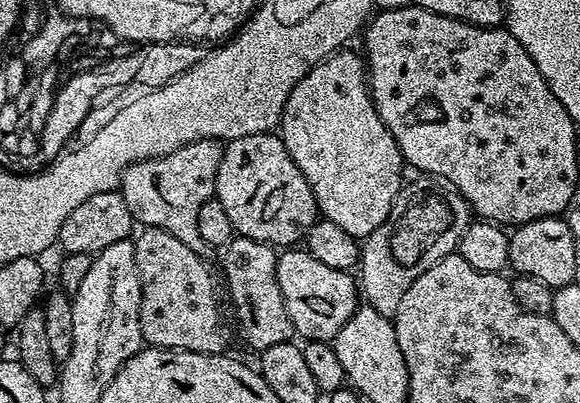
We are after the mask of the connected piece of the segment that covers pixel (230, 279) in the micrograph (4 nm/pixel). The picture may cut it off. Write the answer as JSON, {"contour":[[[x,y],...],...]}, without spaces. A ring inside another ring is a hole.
{"contour":[[[236,236],[221,251],[222,274],[234,301],[234,310],[242,321],[242,338],[254,349],[261,352],[276,344],[284,344],[295,337],[294,325],[286,314],[284,296],[276,276],[279,251],[266,242]]]}

